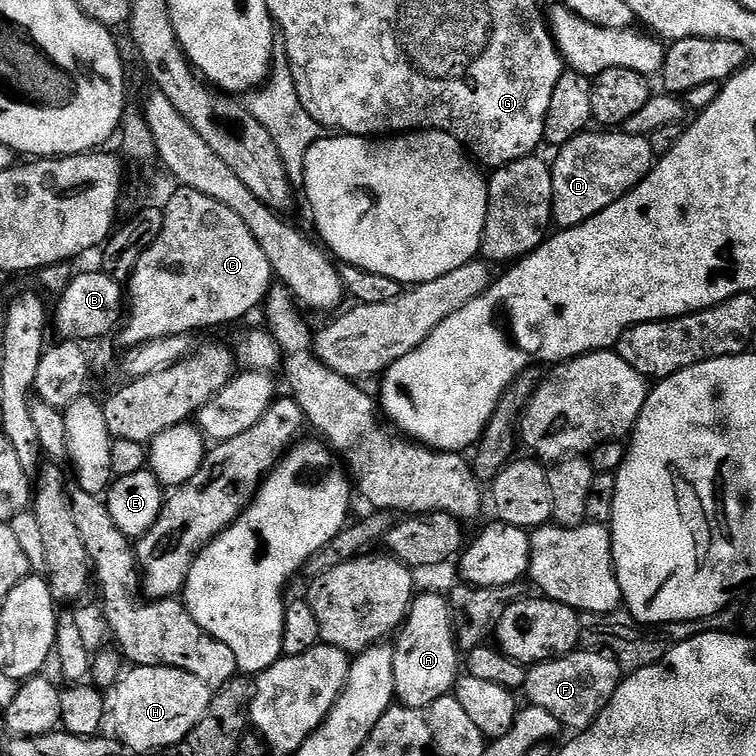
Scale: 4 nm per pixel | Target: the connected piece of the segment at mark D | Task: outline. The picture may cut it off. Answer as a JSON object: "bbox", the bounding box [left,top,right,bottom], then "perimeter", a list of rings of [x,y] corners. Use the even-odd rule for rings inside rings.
{"bbox":[551,130,654,229],"perimeter":[[[585,130],[572,140],[559,145],[556,160],[551,161],[554,194],[552,219],[557,229],[573,228],[606,206],[614,206],[630,190],[648,177],[654,157],[647,136],[635,136],[623,130]]]}

